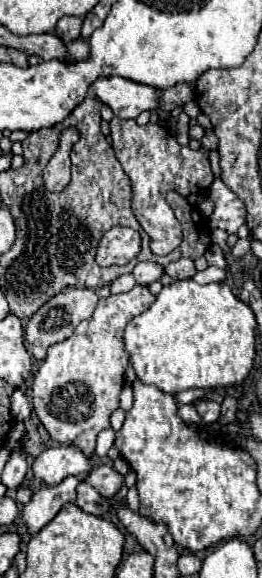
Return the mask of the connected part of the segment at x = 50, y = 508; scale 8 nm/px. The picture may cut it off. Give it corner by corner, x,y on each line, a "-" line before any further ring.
77,476
65,478
57,486
43,486
37,490
29,504
25,504
23,520
31,534
37,534
47,522
55,518
55,514
63,508
67,502
75,502
77,498
77,484
81,480

